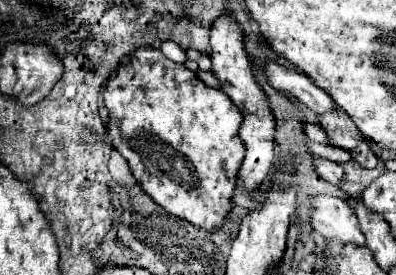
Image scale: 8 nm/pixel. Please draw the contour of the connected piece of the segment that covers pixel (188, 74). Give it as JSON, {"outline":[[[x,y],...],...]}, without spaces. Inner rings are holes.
{"outline":[[[137,49],[131,53],[131,61],[121,63],[115,77],[107,81],[103,105],[109,111],[105,127],[111,147],[125,157],[131,173],[137,171],[137,183],[141,189],[169,215],[181,217],[207,231],[219,229],[231,211],[235,175],[245,157],[245,145],[239,139],[243,117],[229,97],[223,97],[219,89],[205,87],[193,71],[169,61],[159,49]]]}

